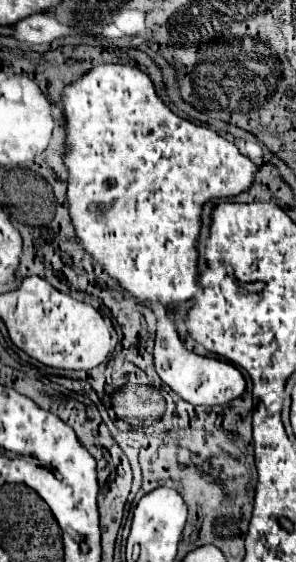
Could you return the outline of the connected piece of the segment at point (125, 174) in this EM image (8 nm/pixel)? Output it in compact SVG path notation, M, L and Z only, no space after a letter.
M98 65L78 81L68 83L62 97L68 125L64 153L64 163L68 167L68 205L80 243L132 297L146 301L146 305L156 311L158 333L154 369L158 377L192 405L224 405L232 401L246 387L240 370L229 361L188 351L168 317L168 309L192 299L198 291L196 239L200 233L202 205L208 199L234 197L246 191L258 167L216 131L174 115L154 93L148 75L136 67Z

